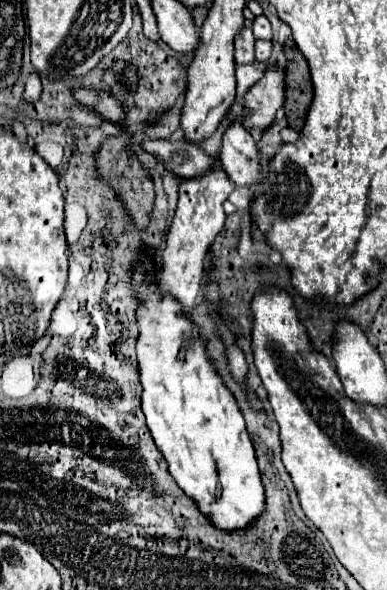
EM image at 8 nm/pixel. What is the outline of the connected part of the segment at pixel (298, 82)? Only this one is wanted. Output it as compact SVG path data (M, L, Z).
M291 38L285 40L283 52L287 56L287 68L285 68L285 116L289 126L299 132L303 128L309 104L313 100L313 86L309 78L309 66L295 46Z

